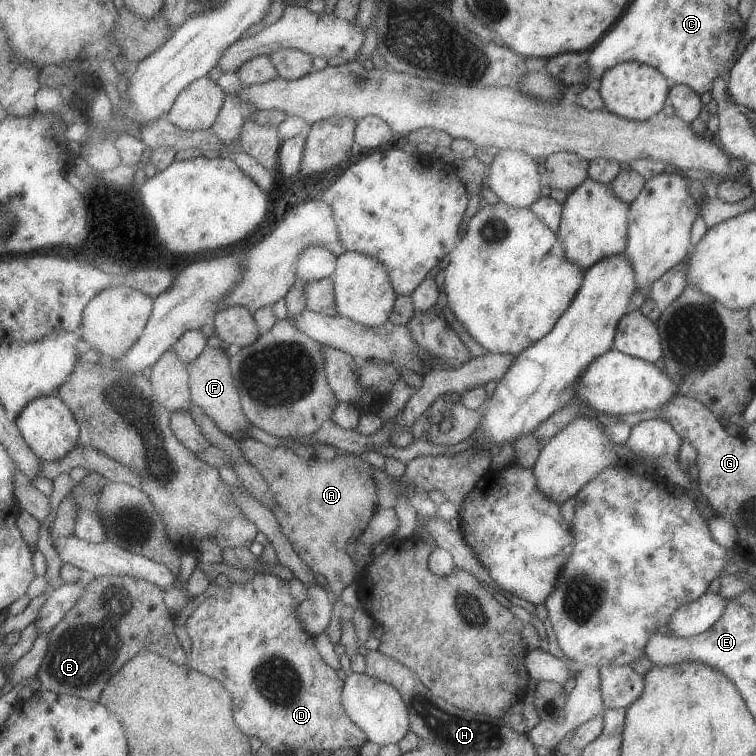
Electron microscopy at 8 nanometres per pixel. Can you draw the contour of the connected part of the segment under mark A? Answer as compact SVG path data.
M251 438L243 439L240 444L247 460L271 486L275 514L283 533L311 570L325 578L331 594L341 597L341 592L356 583L360 574L355 557L347 552L347 544L366 533L379 508L373 466L352 453L337 455L332 460L321 460L314 455L305 460L293 448L272 448Z

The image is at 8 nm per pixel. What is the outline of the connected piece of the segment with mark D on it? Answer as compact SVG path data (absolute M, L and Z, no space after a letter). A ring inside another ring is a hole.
M256 572L256 573L252 573L252 575L250 575L250 576L251 576L251 578L249 578L249 577L248 577L248 574L247 574L247 577L246 577L246 578L247 578L247 579L249 579L249 580L248 580L248 581L247 581L247 582L246 582L246 583L245 583L245 584L244 584L244 583L243 583L243 584L233 584L233 586L231 586L231 590L229 590L229 592L225 592L225 591L223 591L223 590L222 590L222 589L221 589L221 588L220 588L220 587L219 587L219 586L218 586L218 584L217 584L217 587L216 587L216 588L217 588L217 591L216 591L216 593L215 593L215 594L214 594L214 595L212 595L212 596L210 596L210 597L209 597L209 598L208 598L208 599L207 599L207 600L206 600L206 601L204 601L204 602L202 602L202 603L201 603L201 605L200 605L200 606L198 606L198 607L197 607L197 609L196 609L196 610L195 610L195 611L194 611L194 612L193 612L193 613L192 613L192 615L191 615L191 616L190 616L190 617L189 617L189 618L188 618L188 619L187 619L187 620L186 620L186 623L185 623L185 624L186 624L186 626L187 626L187 632L189 632L189 635L190 635L190 636L191 636L191 639L192 639L192 650L191 650L191 666L193 666L193 668L195 668L195 670L201 670L201 672L203 672L203 674L209 674L209 676L211 676L211 678L217 678L217 680L219 680L219 682L223 682L223 684L225 684L225 686L227 686L227 688L229 688L229 690L231 690L231 694L235 694L235 720L237 720L237 722L239 722L239 728L241 728L241 730L243 730L243 732L245 732L245 734L247 734L247 736L255 736L255 737L257 737L257 738L258 738L258 739L260 739L260 740L261 740L261 742L262 742L262 743L264 743L264 744L266 744L266 745L267 745L267 746L268 746L268 747L270 747L270 748L271 748L271 749L272 749L272 751L273 751L273 752L275 752L275 751L276 751L276 752L281 752L281 750L285 750L285 748L291 748L291 749L292 749L292 750L293 750L293 751L296 751L296 750L299 750L299 749L300 749L300 748L301 748L301 749L307 749L307 750L309 750L309 751L311 751L311 753L312 753L312 754L313 754L313 753L315 753L315 752L321 752L321 751L325 751L325 750L327 750L327 752L331 752L331 753L334 753L334 752L335 752L335 751L337 751L337 750L349 750L349 748L362 748L362 747L363 747L363 746L364 746L364 744L365 744L365 742L367 742L367 741L369 741L369 739L368 739L368 737L367 737L367 736L366 736L366 735L365 735L365 732L364 732L364 731L363 731L363 730L362 730L362 729L361 729L361 728L360 728L360 727L359 727L359 726L357 726L357 724L355 724L355 722L353 722L353 720L351 720L351 718L350 718L350 715L349 715L349 714L348 714L348 713L347 713L347 710L346 710L346 707L345 707L345 706L344 706L344 687L345 687L345 686L346 686L346 682L345 682L345 680L341 680L341 678L339 678L339 674L337 674L337 670L335 670L335 668L331 668L331 666L329 666L329 664L327 664L327 662L325 662L325 660L324 660L324 659L323 659L323 656L321 656L321 654L320 654L320 653L319 653L319 650L317 650L317 646L316 646L316 644L315 644L315 642L316 642L316 638L315 638L315 637L314 637L314 636L311 636L311 634L309 634L309 632L307 632L307 630L305 630L305 626L303 626L303 622L301 622L301 620L299 620L299 616L297 616L297 610L299 610L299 604L300 604L300 603L299 603L299 602L297 602L297 600L295 600L295 596L293 596L293 594L291 594L291 586L289 586L289 581L287 581L287 580L285 580L285 579L283 579L283 578L279 578L279 576L277 576L277 574L271 574L271 572L269 572L269 574L267 574L267 572ZM267 658L269 658L269 698L267 698Z

